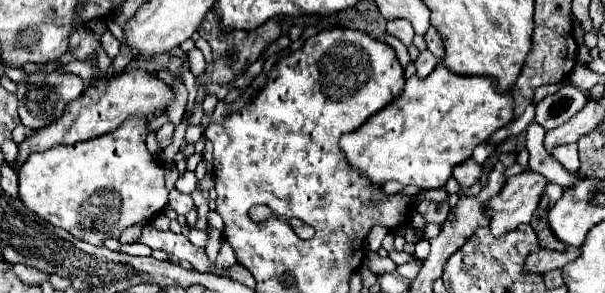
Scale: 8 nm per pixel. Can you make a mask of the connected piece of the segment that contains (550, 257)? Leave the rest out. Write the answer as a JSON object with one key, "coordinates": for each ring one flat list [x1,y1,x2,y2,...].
{"coordinates":[[567,246,565,252,557,252,557,250,539,250,527,256,525,260,525,270,537,272,537,274,545,274,549,270,555,268,563,268,567,262,575,260,581,254,579,246]]}

